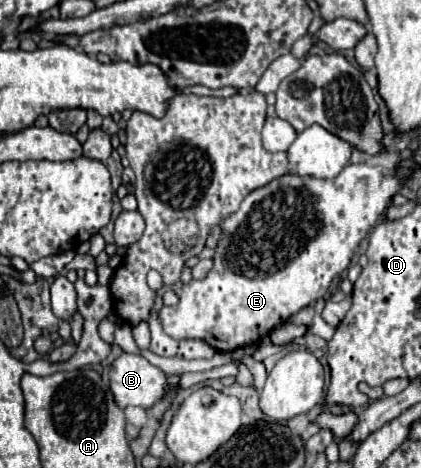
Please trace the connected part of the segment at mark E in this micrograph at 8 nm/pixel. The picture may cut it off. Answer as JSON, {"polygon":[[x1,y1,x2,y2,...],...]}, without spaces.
{"polygon":[[349,164,333,180,283,174,253,190,239,210,221,222,223,234,213,258,213,270,203,280,183,284,177,292,179,304,163,306,159,318,165,334,175,340,201,338,217,352,233,352,247,344,257,344,265,334,283,324,285,318,317,302,327,292,333,278,347,270,355,248,377,224,399,188,401,182,397,182,395,170]]}

